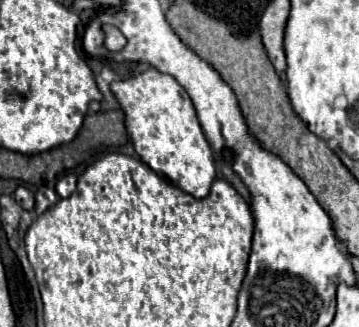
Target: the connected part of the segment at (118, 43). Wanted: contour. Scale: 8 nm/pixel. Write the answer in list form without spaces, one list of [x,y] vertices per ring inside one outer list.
[[[106,26],[104,28],[106,30],[106,48],[108,50],[120,50],[124,44],[126,44],[126,40],[124,40],[124,36],[116,30],[116,28],[112,28],[112,26]]]

